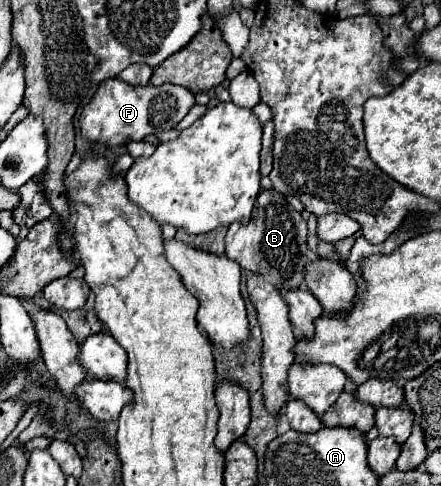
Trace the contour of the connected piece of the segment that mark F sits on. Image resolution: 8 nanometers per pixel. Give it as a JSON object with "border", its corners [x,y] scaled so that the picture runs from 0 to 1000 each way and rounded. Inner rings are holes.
{"border":[[[304,130],[304,138],[286,138],[286,146],[277,146],[268,158],[272,163],[259,158],[231,171],[181,237],[186,282],[209,294],[263,302],[286,298],[290,290],[322,290],[331,278],[363,278],[395,265],[440,216],[440,191],[422,179],[385,171],[372,171],[363,179],[336,175],[345,158],[345,138],[331,138],[327,130]],[[290,171],[327,179],[295,179]]]}

